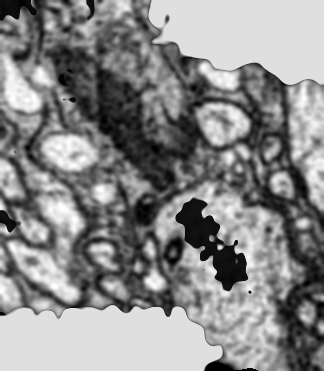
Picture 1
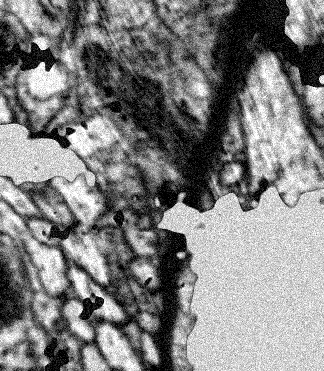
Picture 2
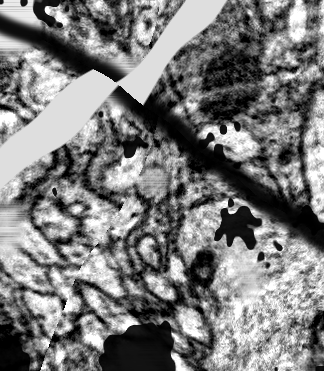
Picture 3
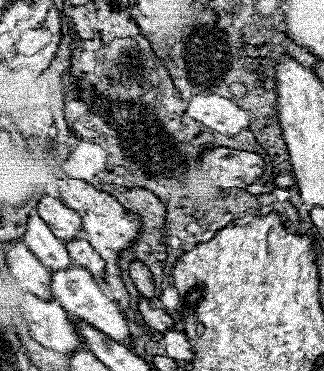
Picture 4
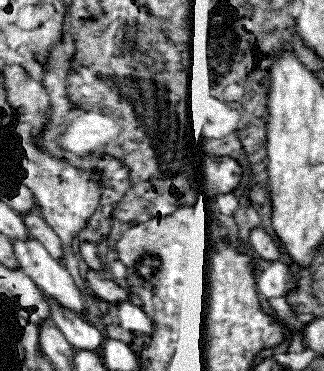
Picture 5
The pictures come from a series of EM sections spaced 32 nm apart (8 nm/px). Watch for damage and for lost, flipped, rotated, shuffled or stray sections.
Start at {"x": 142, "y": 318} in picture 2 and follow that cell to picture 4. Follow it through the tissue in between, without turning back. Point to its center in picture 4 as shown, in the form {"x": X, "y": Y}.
{"x": 163, "y": 364}

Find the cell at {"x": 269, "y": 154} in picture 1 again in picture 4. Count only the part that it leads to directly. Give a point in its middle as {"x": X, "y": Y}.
{"x": 284, "y": 180}

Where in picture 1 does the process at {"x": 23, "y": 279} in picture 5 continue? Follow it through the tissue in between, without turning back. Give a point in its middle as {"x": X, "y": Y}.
{"x": 8, "y": 293}

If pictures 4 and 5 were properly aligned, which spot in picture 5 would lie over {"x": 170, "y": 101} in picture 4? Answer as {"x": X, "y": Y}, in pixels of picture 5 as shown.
{"x": 176, "y": 86}

